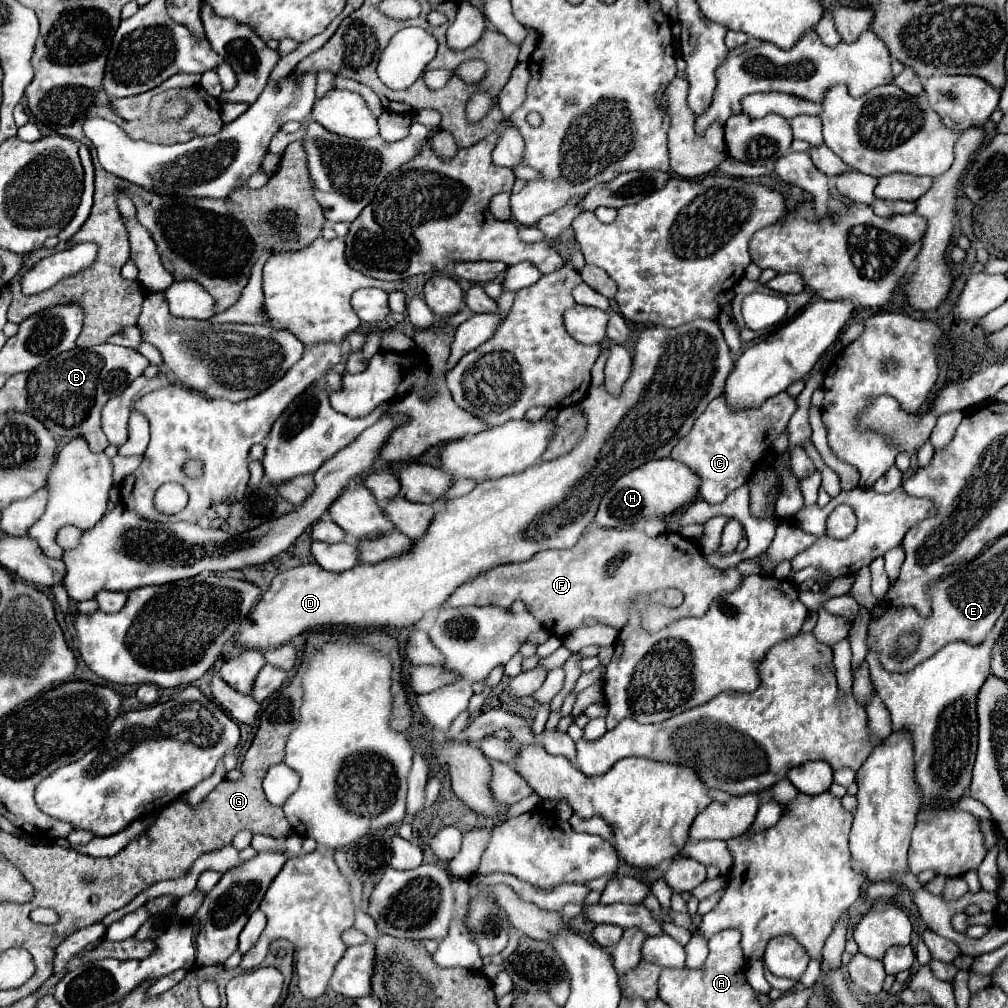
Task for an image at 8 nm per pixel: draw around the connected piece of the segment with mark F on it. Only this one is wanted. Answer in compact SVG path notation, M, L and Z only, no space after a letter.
M588 525L582 531L578 543L564 551L540 551L528 563L512 563L508 567L496 567L496 571L486 571L478 575L474 581L464 583L448 599L450 607L464 607L464 605L496 605L508 609L516 599L526 603L526 609L540 621L540 625L556 637L568 637L578 627L584 625L586 619L596 619L600 625L608 627L624 627L626 623L626 605L638 593L652 593L658 589L680 589L684 593L684 605L678 607L682 617L700 617L708 609L710 601L724 591L734 591L740 585L742 575L738 569L720 571L704 561L704 553L700 551L698 543L686 539L678 533L662 533L658 537L648 537L644 531L638 529L604 529L596 525Z

